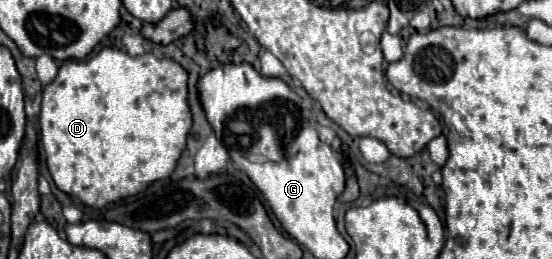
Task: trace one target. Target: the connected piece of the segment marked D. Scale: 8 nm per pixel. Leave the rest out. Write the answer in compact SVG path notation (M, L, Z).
M103 48L87 60L65 60L61 64L55 80L51 84L47 84L41 92L39 128L41 128L41 144L47 154L47 168L51 172L51 178L59 190L67 192L73 198L79 198L85 206L93 206L93 208L103 208L109 202L117 202L127 196L135 196L135 194L143 192L151 182L167 178L175 170L175 164L185 148L185 140L191 130L191 124L193 124L193 120L191 120L189 102L187 102L187 72L185 72L185 68L181 64L177 64L175 60L157 58L155 54L129 56L127 52L121 52L117 48Z

